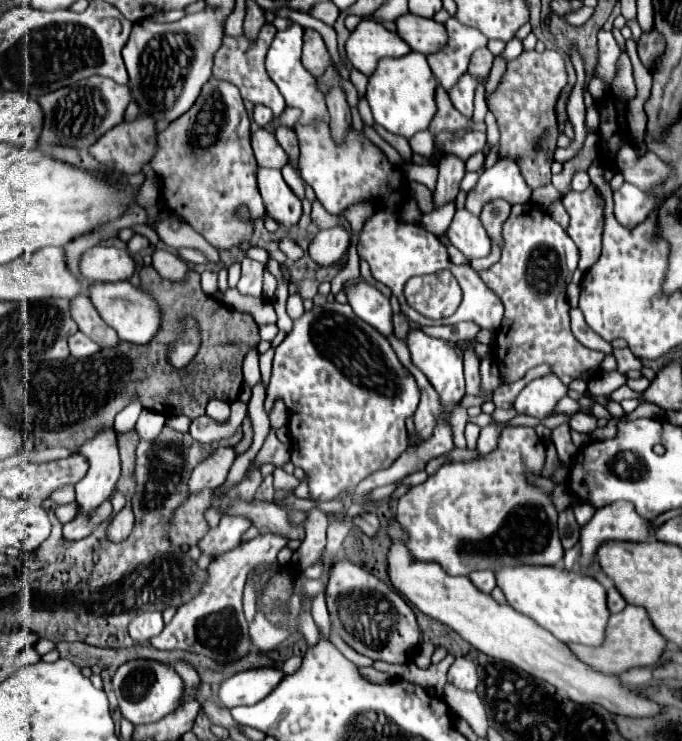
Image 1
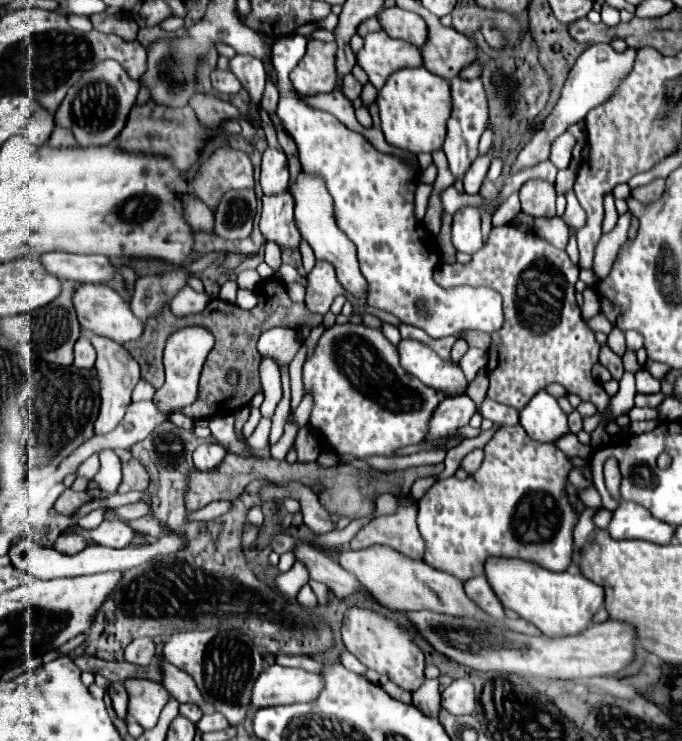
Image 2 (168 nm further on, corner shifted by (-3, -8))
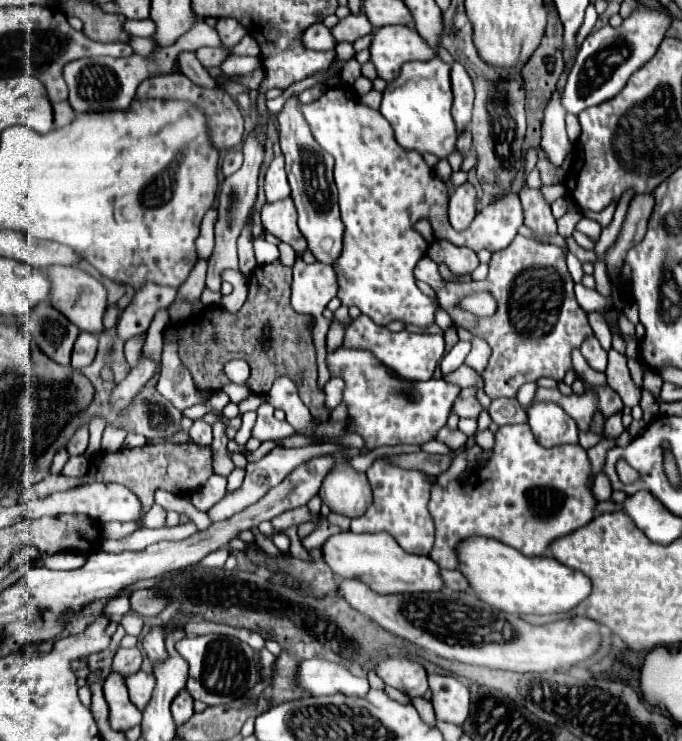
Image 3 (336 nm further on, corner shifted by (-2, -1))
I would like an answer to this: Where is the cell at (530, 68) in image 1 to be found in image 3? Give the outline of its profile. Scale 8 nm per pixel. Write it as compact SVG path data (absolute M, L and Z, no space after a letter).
M525 187L521 193L521 207L525 211L525 225L531 229L535 239L557 235L557 223L551 213L549 203L545 203L541 191Z

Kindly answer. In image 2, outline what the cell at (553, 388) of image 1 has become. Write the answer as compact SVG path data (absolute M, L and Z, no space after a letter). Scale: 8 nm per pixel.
M544 388L538 390L520 410L520 424L528 436L538 442L556 442L560 436L568 434L566 414L558 400Z

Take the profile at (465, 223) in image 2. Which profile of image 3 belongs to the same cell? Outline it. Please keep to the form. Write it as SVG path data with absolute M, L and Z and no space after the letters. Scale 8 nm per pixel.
M467 181L449 197L449 223L455 229L467 229L475 219L475 187Z

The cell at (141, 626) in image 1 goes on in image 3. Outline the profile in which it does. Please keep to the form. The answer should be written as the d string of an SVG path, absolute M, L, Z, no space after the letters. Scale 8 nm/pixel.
M137 647L133 649L117 649L113 657L113 673L119 673L121 677L129 677L141 669L141 651Z

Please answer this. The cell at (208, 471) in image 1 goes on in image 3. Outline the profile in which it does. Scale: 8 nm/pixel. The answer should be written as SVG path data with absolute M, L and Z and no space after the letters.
M195 419L195 421L193 421L193 425L191 425L191 429L189 429L189 435L193 437L195 443L205 445L205 447L209 447L209 445L211 445L211 439L213 439L213 435L211 435L211 425L205 423L203 419Z

